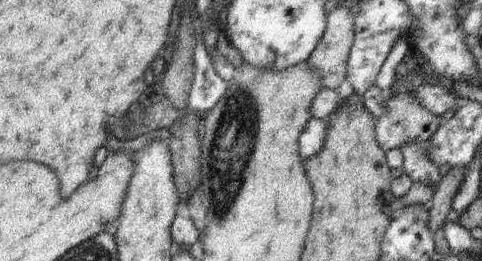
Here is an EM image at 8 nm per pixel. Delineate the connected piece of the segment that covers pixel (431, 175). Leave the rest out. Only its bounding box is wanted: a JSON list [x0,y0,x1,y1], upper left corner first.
[398,141,443,188]

